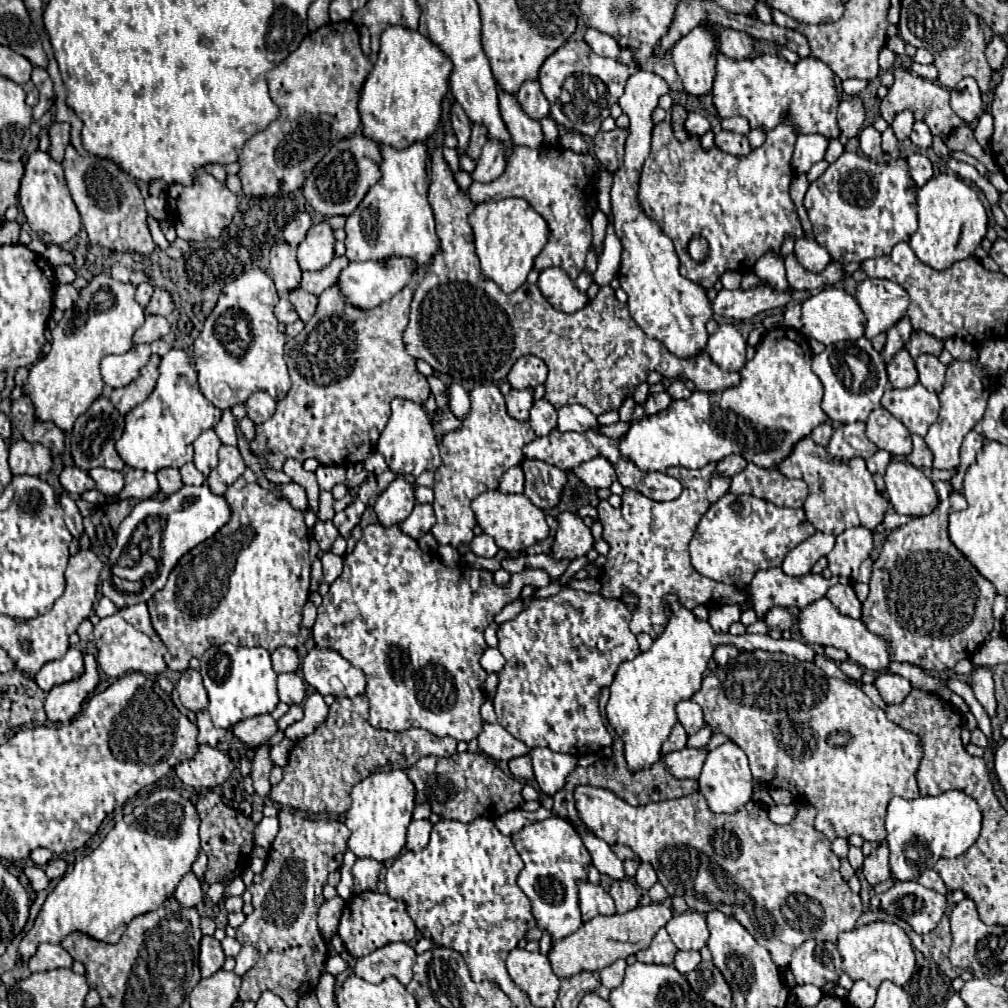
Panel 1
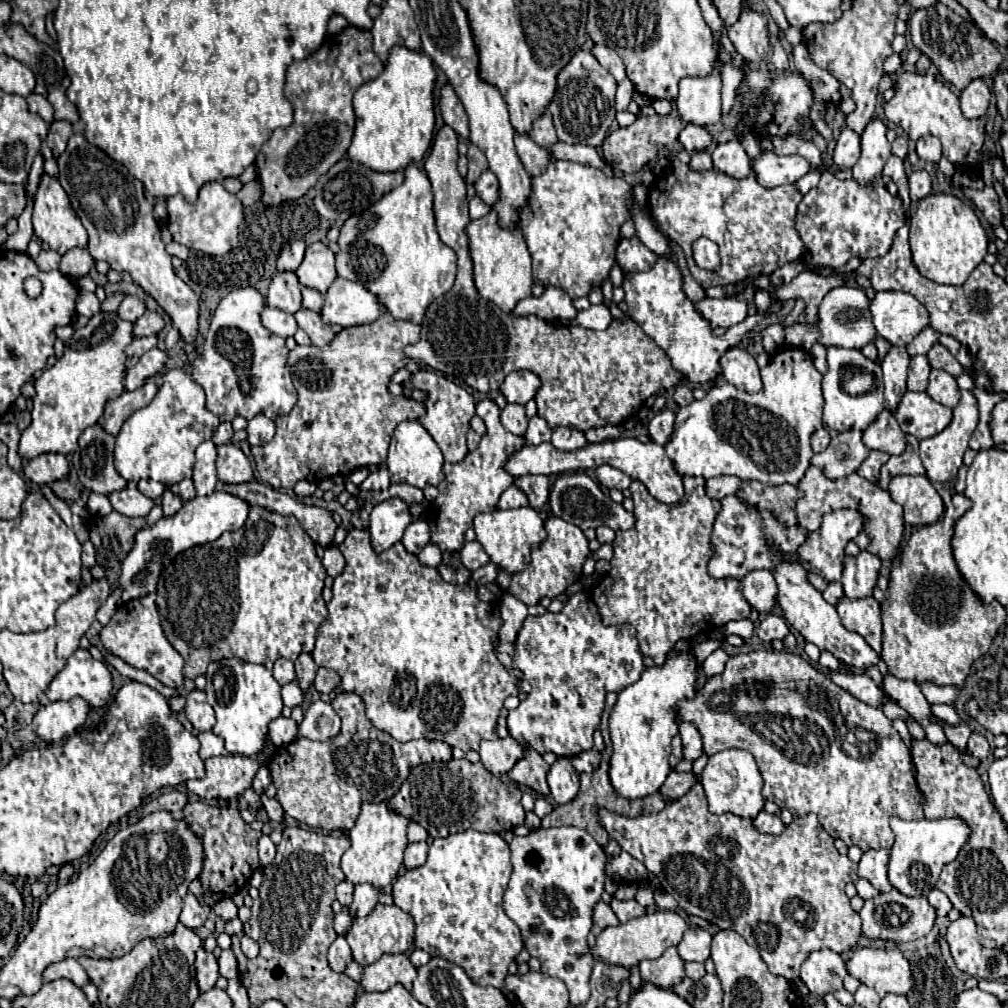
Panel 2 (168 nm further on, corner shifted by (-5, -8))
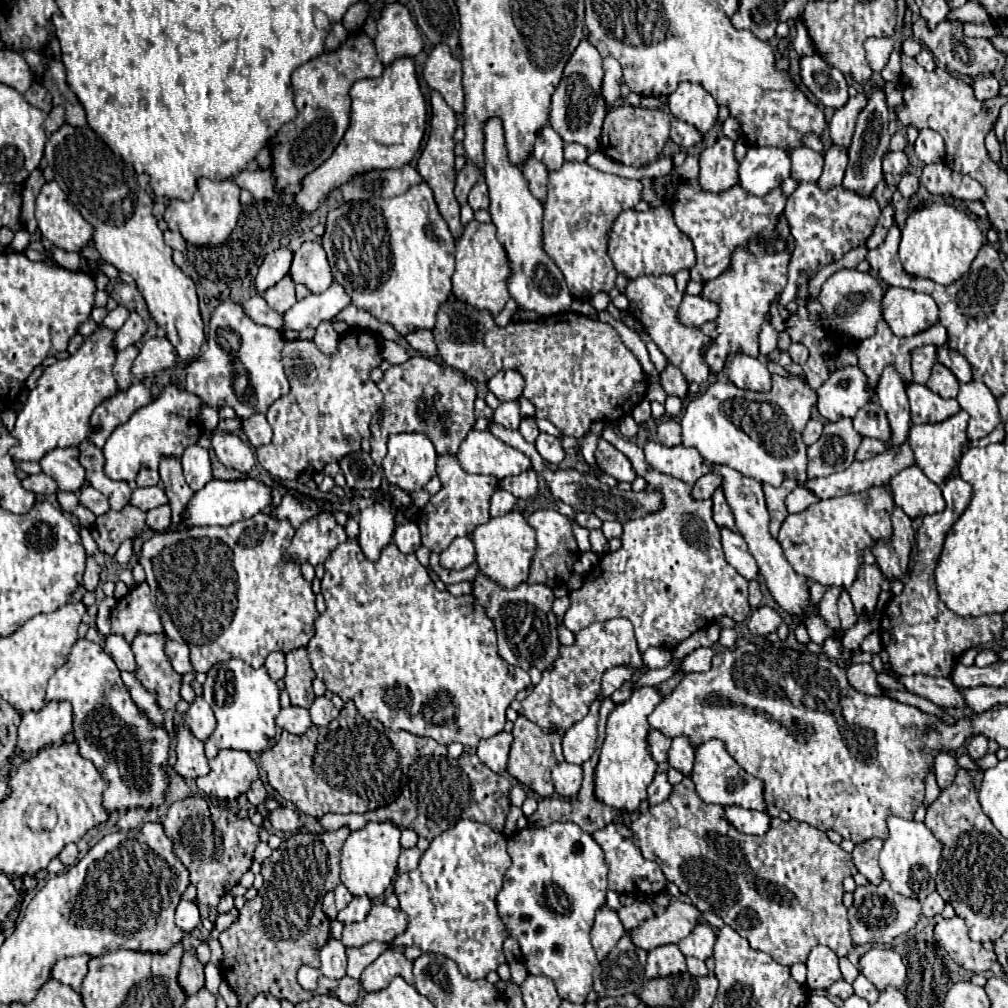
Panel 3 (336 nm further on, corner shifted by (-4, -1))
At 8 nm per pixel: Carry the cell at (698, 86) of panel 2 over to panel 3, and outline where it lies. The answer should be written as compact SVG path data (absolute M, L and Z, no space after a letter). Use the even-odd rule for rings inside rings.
M688 81L680 83L678 89L668 97L668 109L676 119L694 125L702 135L716 125L718 117L714 97L704 91L702 85Z

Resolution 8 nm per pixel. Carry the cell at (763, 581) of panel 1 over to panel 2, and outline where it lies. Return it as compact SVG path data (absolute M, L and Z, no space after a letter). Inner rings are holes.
M769 570L749 572L743 580L743 596L745 600L759 612L767 614L777 602L777 582Z

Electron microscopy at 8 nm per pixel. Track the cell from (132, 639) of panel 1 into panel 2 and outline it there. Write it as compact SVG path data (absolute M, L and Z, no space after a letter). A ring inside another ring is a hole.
M145 596L141 600L129 600L127 604L119 606L113 614L111 622L103 626L101 630L101 644L105 648L105 654L113 654L127 662L129 666L137 670L147 670L151 676L155 676L159 682L163 682L169 688L177 688L183 684L183 658L179 652L167 642L161 624L159 624L159 612L155 606L155 596Z

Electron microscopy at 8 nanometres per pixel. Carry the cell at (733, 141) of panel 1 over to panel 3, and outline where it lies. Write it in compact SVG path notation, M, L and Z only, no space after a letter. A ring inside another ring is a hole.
M720 135L718 141L700 153L698 183L704 191L720 193L738 183L738 161L734 157L734 141Z

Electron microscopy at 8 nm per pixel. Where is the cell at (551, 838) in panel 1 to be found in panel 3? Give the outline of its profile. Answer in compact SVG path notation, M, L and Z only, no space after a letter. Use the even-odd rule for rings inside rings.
M552 823L550 827L544 827L544 829L522 829L518 831L512 839L508 839L508 855L512 859L512 865L508 867L508 871L504 873L504 885L502 885L502 891L496 895L496 907L498 907L498 913L500 913L500 919L504 921L504 925L510 929L510 935L518 941L520 945L520 951L522 951L522 963L526 967L526 971L530 975L544 975L548 979L554 981L556 985L556 991L562 999L566 1001L572 1001L572 1003L586 1003L586 997L588 993L592 991L592 971L596 969L596 953L590 945L590 929L592 929L592 923L594 923L594 917L596 917L596 911L600 907L606 905L606 891L608 891L608 883L606 883L606 877L608 877L608 865L604 863L604 853L600 851L600 845L588 835L584 833L580 827L576 827L574 823Z

